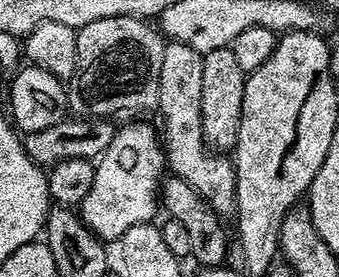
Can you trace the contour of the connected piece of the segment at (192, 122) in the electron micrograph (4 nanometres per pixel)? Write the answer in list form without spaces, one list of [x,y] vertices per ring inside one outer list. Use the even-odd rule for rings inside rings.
[[[165,42],[163,48],[163,65],[159,67],[159,90],[157,92],[156,109],[161,110],[159,130],[163,135],[165,147],[165,161],[168,169],[176,177],[187,180],[191,188],[195,188],[201,196],[211,204],[216,214],[222,216],[232,215],[237,209],[235,200],[235,168],[232,161],[224,153],[214,152],[207,145],[203,136],[203,56],[195,52],[195,48],[187,48],[187,44],[178,42]]]

